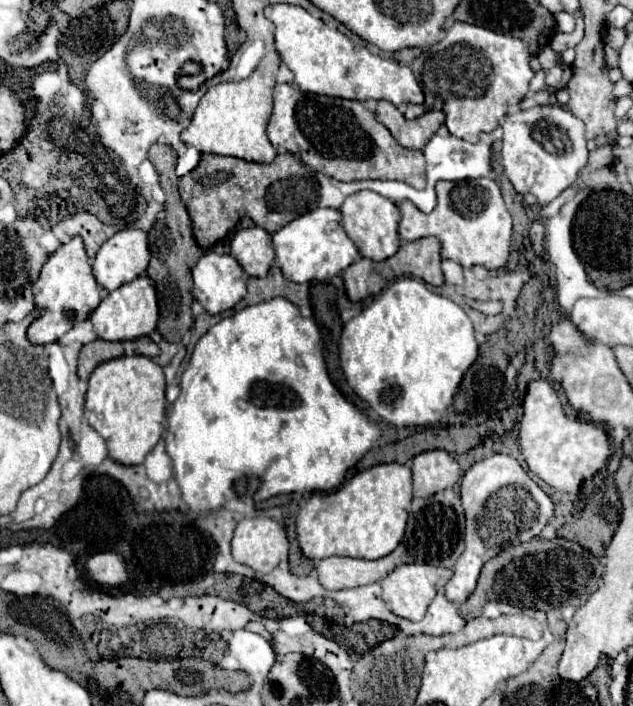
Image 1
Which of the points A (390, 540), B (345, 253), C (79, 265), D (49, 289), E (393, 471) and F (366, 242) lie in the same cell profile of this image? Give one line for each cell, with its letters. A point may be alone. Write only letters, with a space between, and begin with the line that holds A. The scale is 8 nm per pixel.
A E
B
C D
F

